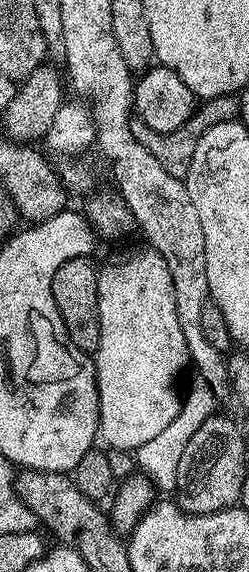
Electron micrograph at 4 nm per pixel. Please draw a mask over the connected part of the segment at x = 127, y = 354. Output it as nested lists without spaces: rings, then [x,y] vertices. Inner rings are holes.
[[[148,245],[133,247],[130,251],[121,251],[109,259],[109,264],[103,266],[97,272],[97,288],[99,289],[99,325],[101,326],[101,340],[95,352],[95,370],[97,373],[97,396],[99,397],[99,413],[101,422],[99,424],[99,439],[106,448],[114,447],[117,451],[136,452],[139,445],[147,445],[151,437],[160,433],[166,425],[171,425],[181,408],[182,396],[177,395],[177,374],[189,363],[189,350],[187,341],[183,341],[183,328],[179,326],[179,313],[175,313],[175,285],[171,285],[171,273],[167,269],[167,261],[159,252]]]

